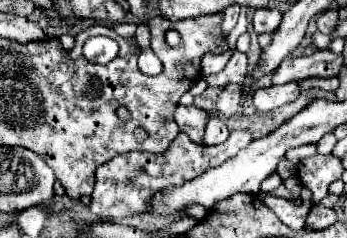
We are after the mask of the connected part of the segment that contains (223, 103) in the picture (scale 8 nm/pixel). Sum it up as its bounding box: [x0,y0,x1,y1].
[210,85,242,117]

